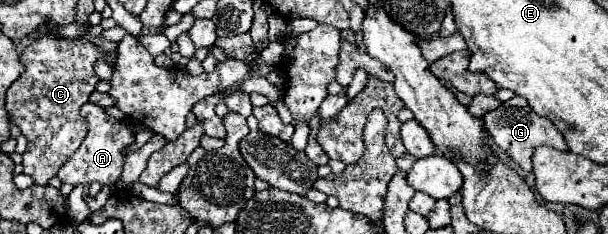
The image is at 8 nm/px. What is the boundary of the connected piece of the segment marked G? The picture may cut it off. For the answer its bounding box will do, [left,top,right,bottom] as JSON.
[483,95,565,171]

